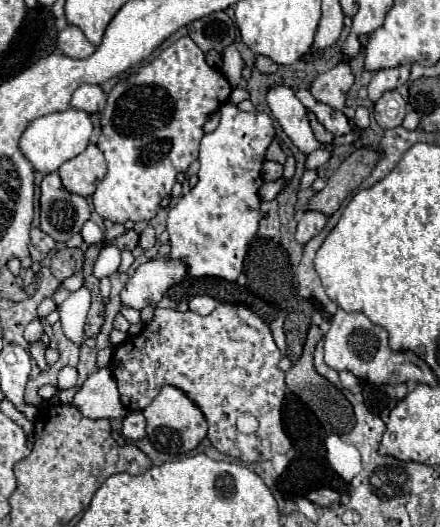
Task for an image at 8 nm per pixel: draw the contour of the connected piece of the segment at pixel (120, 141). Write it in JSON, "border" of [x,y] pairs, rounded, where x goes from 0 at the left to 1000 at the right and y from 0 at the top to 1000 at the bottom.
{"border":[[[416,68],[389,87],[380,87],[343,121],[311,129],[302,140],[275,148],[243,182],[243,201],[230,213],[230,258],[220,277],[234,285],[243,304],[243,330],[220,349],[211,368],[216,402],[261,425],[289,417],[320,421],[343,417],[366,395],[366,380],[389,368],[398,338],[407,326],[425,326],[430,311],[452,296],[452,269],[461,262],[461,239],[470,224],[520,194],[525,159],[511,140],[475,125],[457,91]]]}

